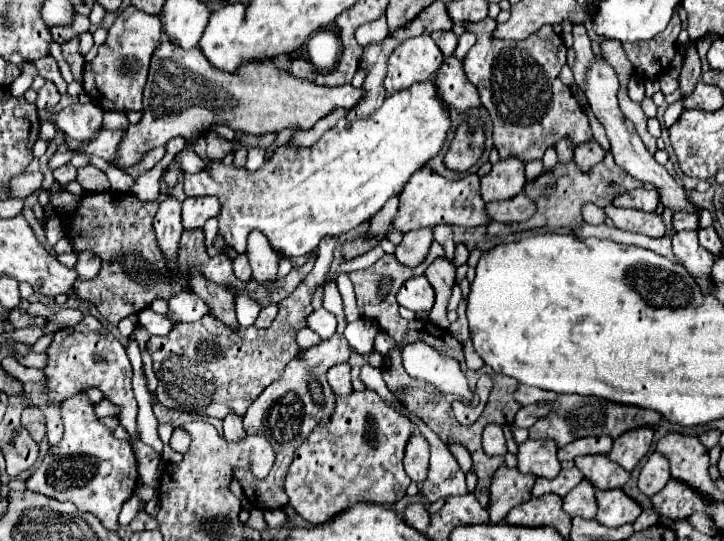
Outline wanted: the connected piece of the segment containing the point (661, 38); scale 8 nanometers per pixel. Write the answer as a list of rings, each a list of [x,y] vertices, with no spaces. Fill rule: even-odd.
[[[675,8],[675,14],[667,28],[657,34],[653,40],[643,40],[643,42],[621,42],[625,52],[629,54],[629,60],[635,68],[635,74],[643,80],[657,80],[665,76],[671,68],[671,60],[675,58],[675,46],[677,46],[677,36],[681,30],[681,20],[679,20],[679,8]]]

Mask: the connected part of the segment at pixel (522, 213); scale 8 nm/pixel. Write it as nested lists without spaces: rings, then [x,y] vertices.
[[[517,194],[511,200],[497,200],[493,204],[485,204],[485,212],[491,220],[497,222],[523,222],[533,216],[535,204],[525,194]]]

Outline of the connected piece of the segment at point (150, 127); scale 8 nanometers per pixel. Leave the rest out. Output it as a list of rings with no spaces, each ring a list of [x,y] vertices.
[[[161,28],[161,42],[151,58],[149,80],[143,92],[143,118],[127,128],[121,148],[117,148],[117,160],[111,160],[109,164],[117,170],[131,168],[143,160],[149,148],[165,146],[175,136],[195,140],[197,134],[211,124],[227,124],[229,128],[247,134],[281,132],[287,126],[307,130],[339,106],[347,110],[353,108],[363,94],[361,88],[353,88],[351,84],[329,88],[319,86],[313,80],[295,78],[289,72],[277,70],[271,60],[251,60],[237,70],[239,72],[235,74],[213,68],[199,46],[185,52],[183,48],[177,48]]]

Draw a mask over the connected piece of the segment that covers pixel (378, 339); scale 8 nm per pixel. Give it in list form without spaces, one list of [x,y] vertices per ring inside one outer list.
[[[377,332],[377,336],[375,336],[375,350],[379,352],[379,354],[387,354],[389,352],[389,348],[393,348],[395,346],[395,342],[385,334],[385,332]]]

